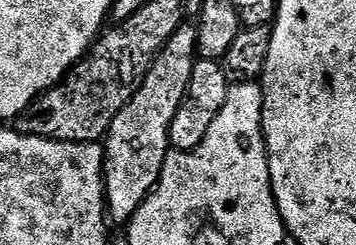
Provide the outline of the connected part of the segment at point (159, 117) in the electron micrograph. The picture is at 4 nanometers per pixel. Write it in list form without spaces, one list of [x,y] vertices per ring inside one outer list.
[[[190,22],[183,23],[182,27],[172,34],[172,38],[158,51],[158,56],[152,62],[144,82],[132,94],[132,98],[112,118],[112,126],[104,137],[104,151],[102,153],[102,181],[106,187],[106,210],[111,221],[125,225],[136,214],[136,210],[146,201],[146,195],[156,187],[160,174],[164,170],[166,157],[170,155],[170,127],[172,118],[176,116],[176,110],[186,97],[188,82],[192,76],[197,50],[197,30]]]

